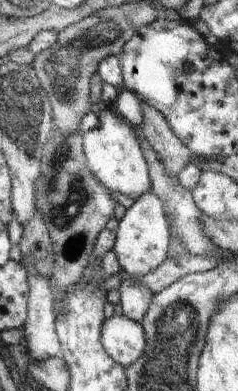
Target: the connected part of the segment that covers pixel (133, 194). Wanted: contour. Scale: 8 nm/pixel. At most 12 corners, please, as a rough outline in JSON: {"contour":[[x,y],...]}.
{"contour":[[106,105],[82,135],[88,167],[110,192],[151,191],[131,124]]}

